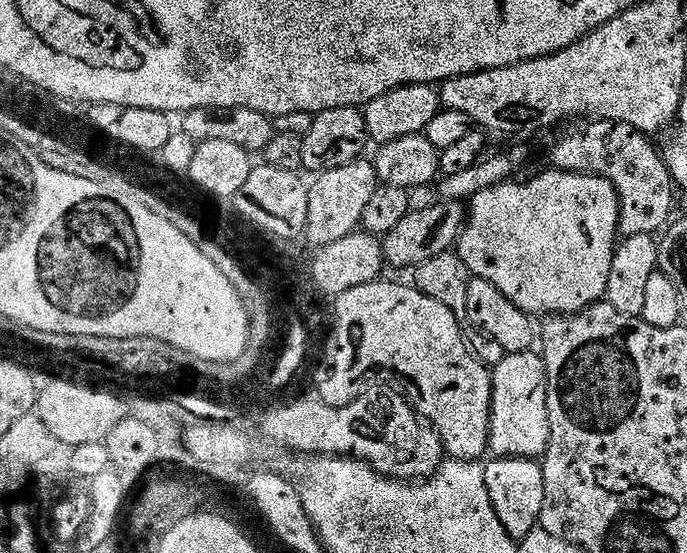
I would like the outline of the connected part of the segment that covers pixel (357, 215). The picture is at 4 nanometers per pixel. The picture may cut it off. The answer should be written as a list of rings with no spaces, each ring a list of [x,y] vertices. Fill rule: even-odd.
[[[371,159],[352,160],[346,166],[338,166],[329,172],[319,173],[316,181],[308,184],[308,213],[303,235],[312,246],[323,246],[346,238],[361,227],[362,210],[378,187],[376,165]]]

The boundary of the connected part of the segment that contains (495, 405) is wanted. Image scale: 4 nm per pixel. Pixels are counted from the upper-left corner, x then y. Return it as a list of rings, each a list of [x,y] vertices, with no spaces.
[[[525,350],[501,355],[492,373],[492,417],[488,447],[497,457],[543,457],[550,442],[548,375],[539,351]]]

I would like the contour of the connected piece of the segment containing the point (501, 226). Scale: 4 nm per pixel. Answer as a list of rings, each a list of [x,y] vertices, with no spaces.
[[[549,167],[547,171],[540,172],[537,176],[522,181],[521,184],[505,182],[482,190],[478,195],[471,197],[470,211],[467,213],[466,223],[458,241],[458,254],[466,262],[469,273],[473,277],[498,286],[498,290],[502,290],[502,294],[506,294],[506,298],[510,298],[510,302],[514,302],[514,306],[518,306],[518,310],[527,312],[532,318],[537,318],[536,316],[551,318],[561,314],[581,312],[582,309],[589,308],[592,304],[601,303],[608,294],[610,266],[614,262],[620,230],[620,199],[616,188],[606,178],[590,176],[586,172],[564,172],[563,169],[554,167]]]

